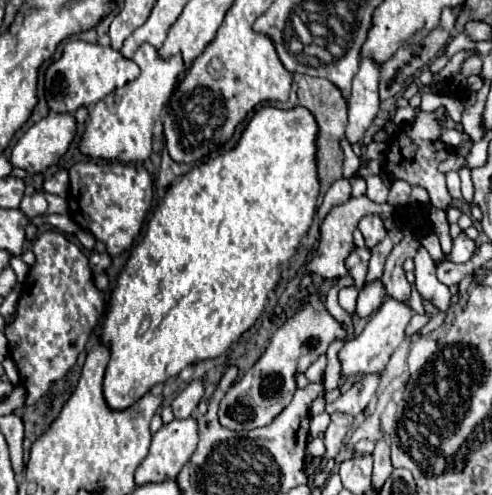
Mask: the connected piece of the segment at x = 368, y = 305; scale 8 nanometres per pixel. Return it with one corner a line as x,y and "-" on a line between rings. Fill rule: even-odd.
376,280
376,282
368,284
368,286
364,286
362,292
360,292
360,296
358,296
358,304
356,304
358,316
366,318
366,316
370,316
374,310
378,310
380,304
382,304
382,300
384,300
384,296
386,296
386,290
384,290
384,286
382,286
380,280

